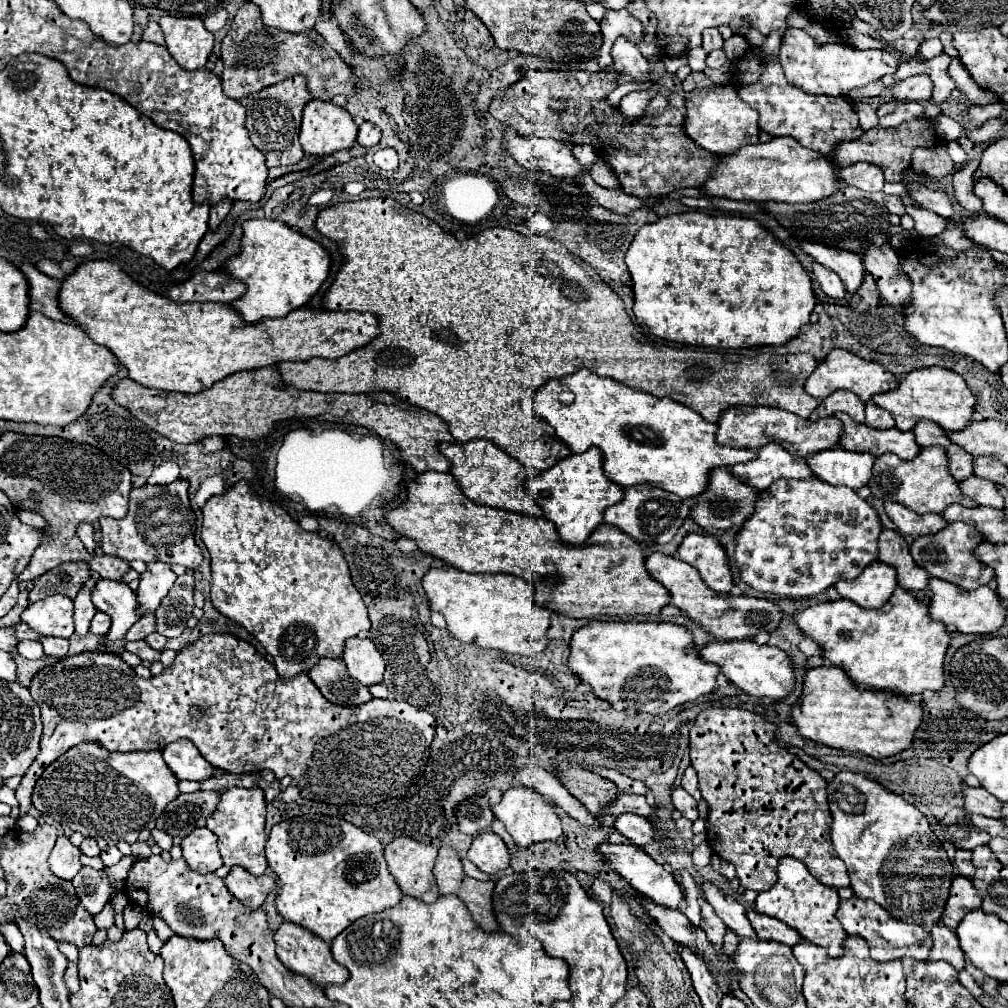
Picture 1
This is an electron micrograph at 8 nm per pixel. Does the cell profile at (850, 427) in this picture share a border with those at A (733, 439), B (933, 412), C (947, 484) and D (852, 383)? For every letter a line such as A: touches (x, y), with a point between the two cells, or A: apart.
A: touches (842, 429)
B: touches (903, 430)
C: touches (900, 457)
D: apart

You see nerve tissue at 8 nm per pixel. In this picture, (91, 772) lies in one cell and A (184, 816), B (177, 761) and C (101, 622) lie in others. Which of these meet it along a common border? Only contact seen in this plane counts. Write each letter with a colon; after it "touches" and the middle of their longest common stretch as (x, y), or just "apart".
A: touches (165, 808)
B: touches (168, 767)
C: apart

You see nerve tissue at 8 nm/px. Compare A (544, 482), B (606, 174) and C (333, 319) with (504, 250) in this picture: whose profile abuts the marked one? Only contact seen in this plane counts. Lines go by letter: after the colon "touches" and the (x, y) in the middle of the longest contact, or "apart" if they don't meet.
A: touches (556, 463)
B: apart
C: touches (350, 351)

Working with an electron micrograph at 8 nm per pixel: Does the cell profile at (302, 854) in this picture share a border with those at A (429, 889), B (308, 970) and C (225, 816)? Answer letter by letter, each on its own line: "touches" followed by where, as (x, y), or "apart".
A: touches (391, 872)
B: touches (308, 929)
C: touches (264, 852)

